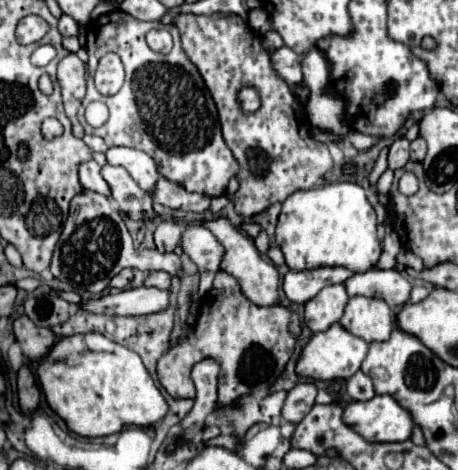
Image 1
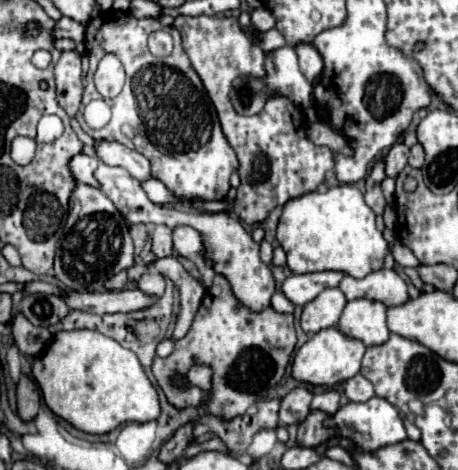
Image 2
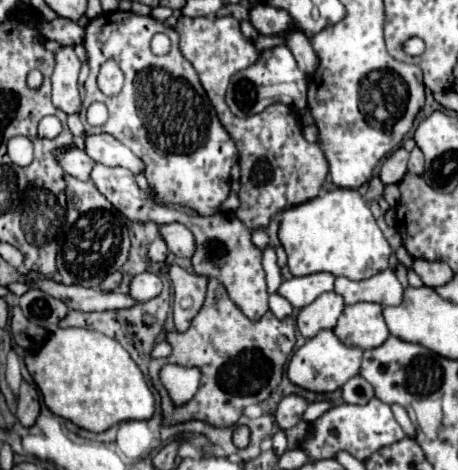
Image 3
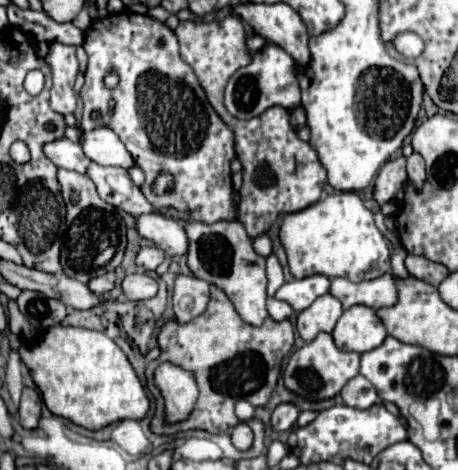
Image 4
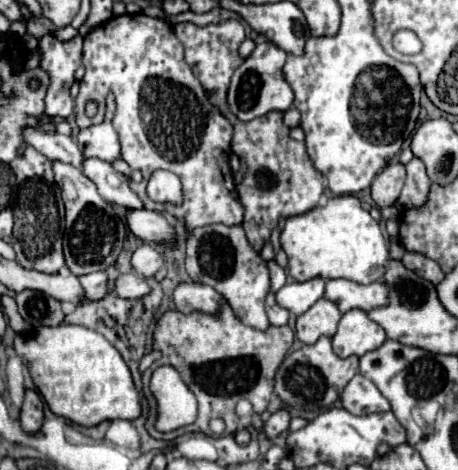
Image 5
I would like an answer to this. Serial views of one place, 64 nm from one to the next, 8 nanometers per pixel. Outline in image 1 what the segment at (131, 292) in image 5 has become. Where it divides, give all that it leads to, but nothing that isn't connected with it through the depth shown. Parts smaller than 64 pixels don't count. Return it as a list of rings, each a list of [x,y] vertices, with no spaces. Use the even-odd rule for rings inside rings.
[[[150,272],[148,280],[144,282],[144,286],[154,286],[160,290],[170,288],[170,284],[172,284],[172,276],[168,272]]]

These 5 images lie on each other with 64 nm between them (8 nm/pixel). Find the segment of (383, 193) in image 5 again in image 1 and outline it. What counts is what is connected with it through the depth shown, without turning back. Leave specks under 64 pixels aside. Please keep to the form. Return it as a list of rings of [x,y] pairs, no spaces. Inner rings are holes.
[[[404,136],[396,138],[392,142],[392,146],[390,146],[390,152],[388,152],[388,168],[390,170],[398,170],[408,160],[410,160],[410,142]]]

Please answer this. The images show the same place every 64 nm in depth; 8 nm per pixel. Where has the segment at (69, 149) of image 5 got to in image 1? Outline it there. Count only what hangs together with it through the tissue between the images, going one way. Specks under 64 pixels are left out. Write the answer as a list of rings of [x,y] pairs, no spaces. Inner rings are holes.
[[[94,160],[80,164],[80,182],[86,190],[92,190],[92,192],[98,192],[98,194],[112,198],[108,182],[100,176],[100,166]]]

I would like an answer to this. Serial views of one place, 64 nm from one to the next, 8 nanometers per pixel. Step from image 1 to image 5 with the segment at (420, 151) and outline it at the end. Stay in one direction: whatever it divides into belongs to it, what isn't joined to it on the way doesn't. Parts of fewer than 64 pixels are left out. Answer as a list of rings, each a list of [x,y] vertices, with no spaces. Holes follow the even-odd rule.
[[[412,158],[406,164],[406,174],[408,174],[408,178],[406,178],[404,190],[396,202],[398,210],[424,204],[428,190],[430,190],[430,178],[426,176],[426,168],[424,168],[424,162],[420,158]]]

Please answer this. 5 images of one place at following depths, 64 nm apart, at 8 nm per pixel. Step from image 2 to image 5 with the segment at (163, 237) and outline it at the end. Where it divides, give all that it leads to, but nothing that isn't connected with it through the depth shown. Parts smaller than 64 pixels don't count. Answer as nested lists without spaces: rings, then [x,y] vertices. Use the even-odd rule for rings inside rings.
[[[142,244],[136,248],[134,256],[132,256],[132,268],[142,274],[144,278],[150,278],[158,272],[158,268],[164,264],[164,258],[162,254],[150,246],[150,244]]]

